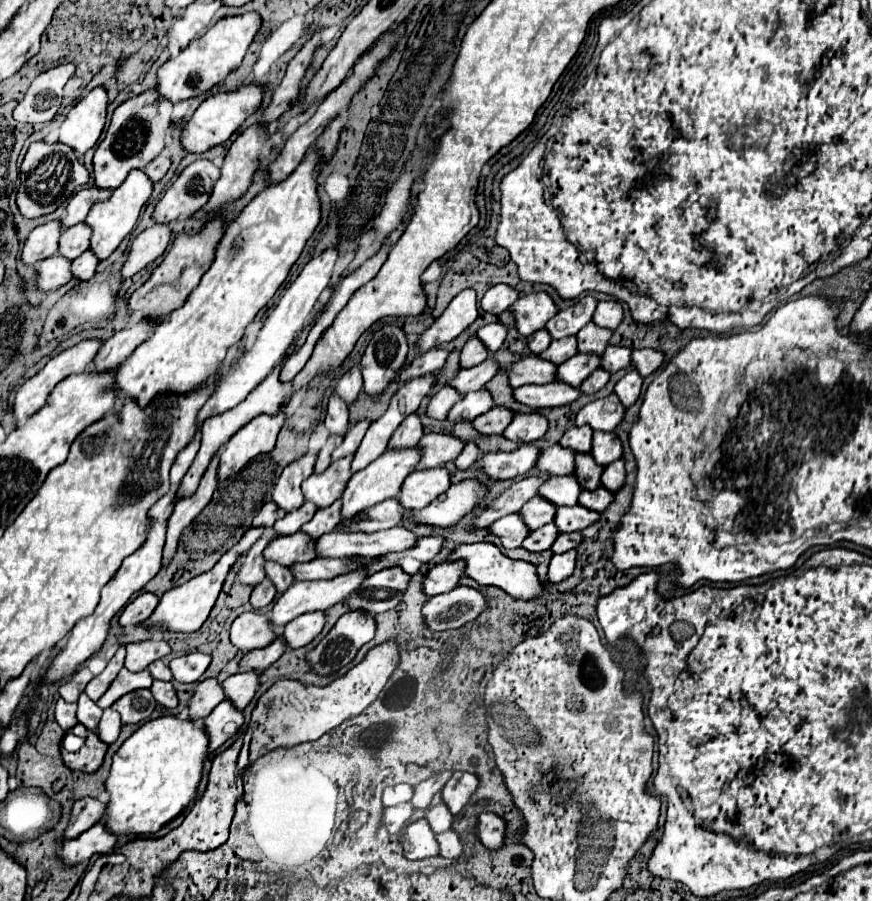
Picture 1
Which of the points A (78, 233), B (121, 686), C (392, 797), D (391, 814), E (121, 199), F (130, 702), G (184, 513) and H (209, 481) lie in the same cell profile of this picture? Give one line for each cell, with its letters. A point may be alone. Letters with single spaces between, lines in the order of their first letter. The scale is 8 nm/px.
A
B
C
D
E
F
G H

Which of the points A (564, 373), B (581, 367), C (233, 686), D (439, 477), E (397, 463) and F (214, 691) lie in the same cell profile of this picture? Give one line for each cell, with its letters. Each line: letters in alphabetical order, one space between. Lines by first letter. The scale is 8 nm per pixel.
A B
C
D
E
F

